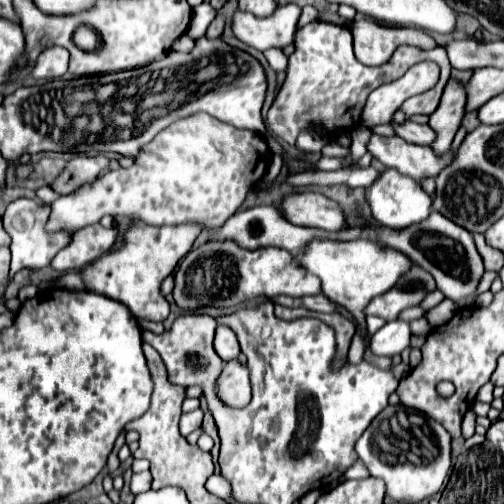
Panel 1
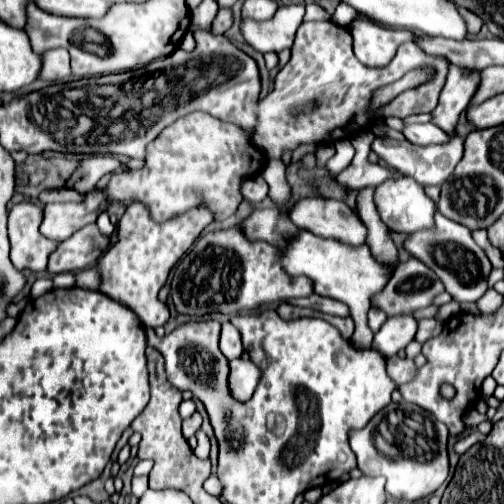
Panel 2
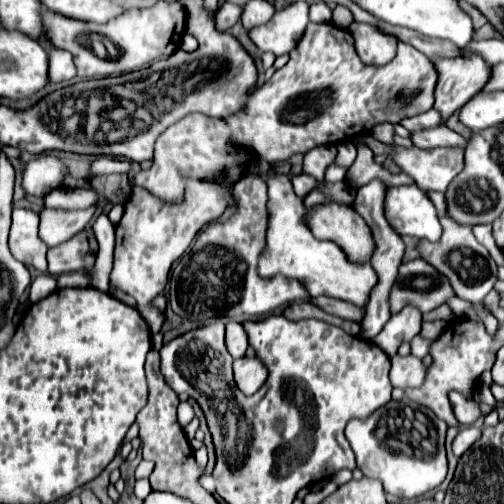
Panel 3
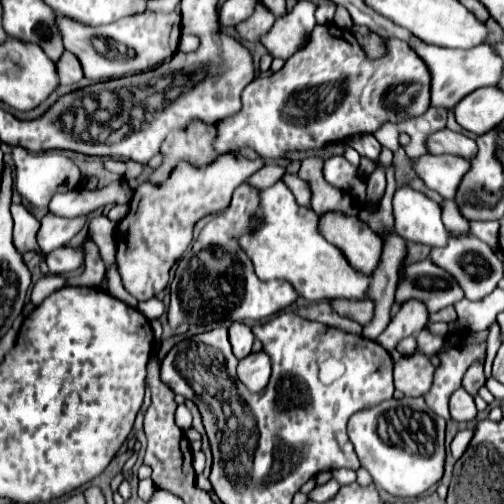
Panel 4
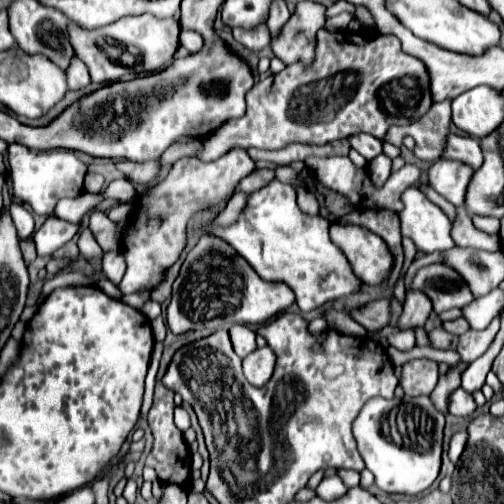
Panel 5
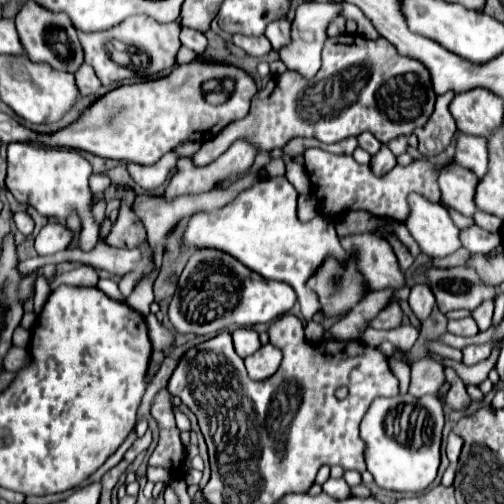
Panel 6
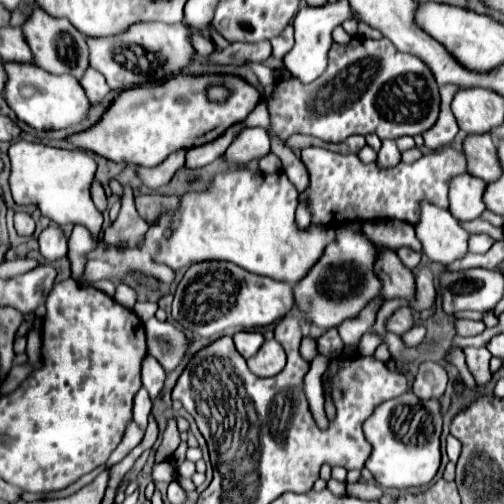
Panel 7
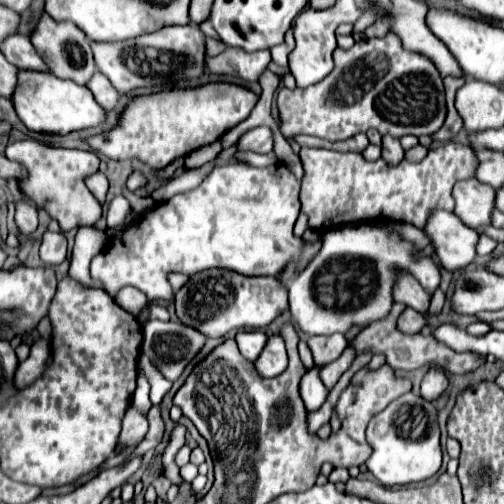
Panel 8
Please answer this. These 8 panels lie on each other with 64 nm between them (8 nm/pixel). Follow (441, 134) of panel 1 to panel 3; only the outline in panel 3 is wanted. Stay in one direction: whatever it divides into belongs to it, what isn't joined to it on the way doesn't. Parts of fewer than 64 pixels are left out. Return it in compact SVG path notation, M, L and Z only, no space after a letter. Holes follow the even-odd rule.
M432 58L440 74L436 86L436 104L444 124L464 106L474 94L478 94L490 80L490 66L480 58Z

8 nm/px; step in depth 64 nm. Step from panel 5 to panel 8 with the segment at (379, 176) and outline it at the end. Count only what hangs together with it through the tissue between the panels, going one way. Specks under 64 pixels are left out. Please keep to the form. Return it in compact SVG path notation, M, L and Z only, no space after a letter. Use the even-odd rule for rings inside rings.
M384 136L382 138L382 160L388 166L400 164L404 160L404 150L402 150L398 138L392 138L392 136Z

